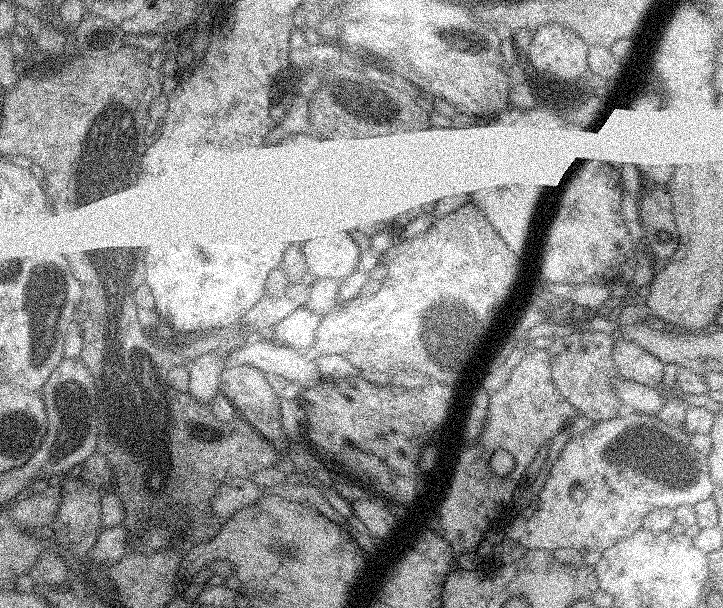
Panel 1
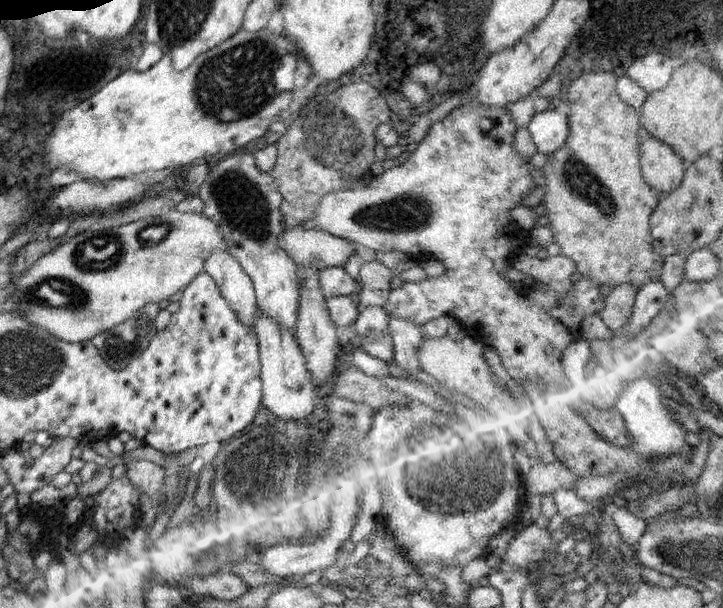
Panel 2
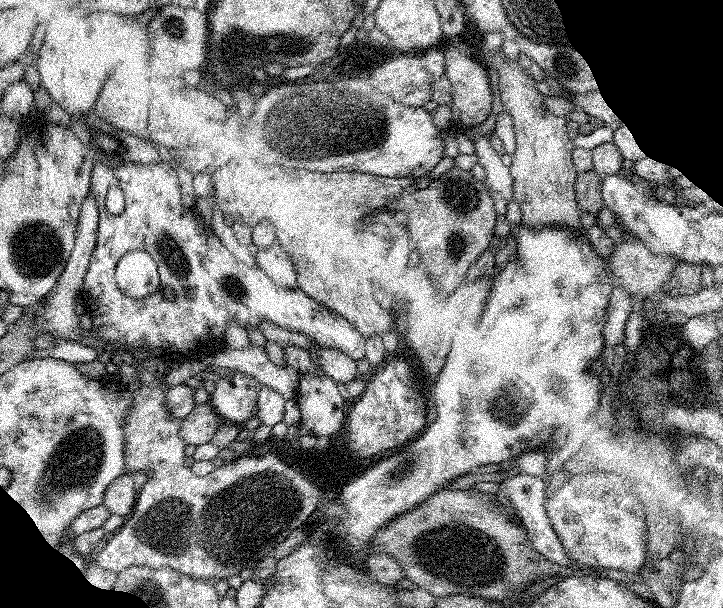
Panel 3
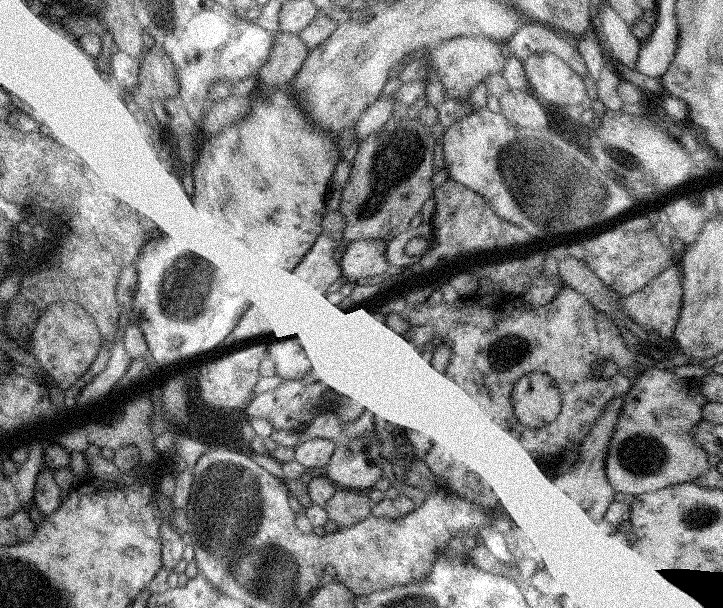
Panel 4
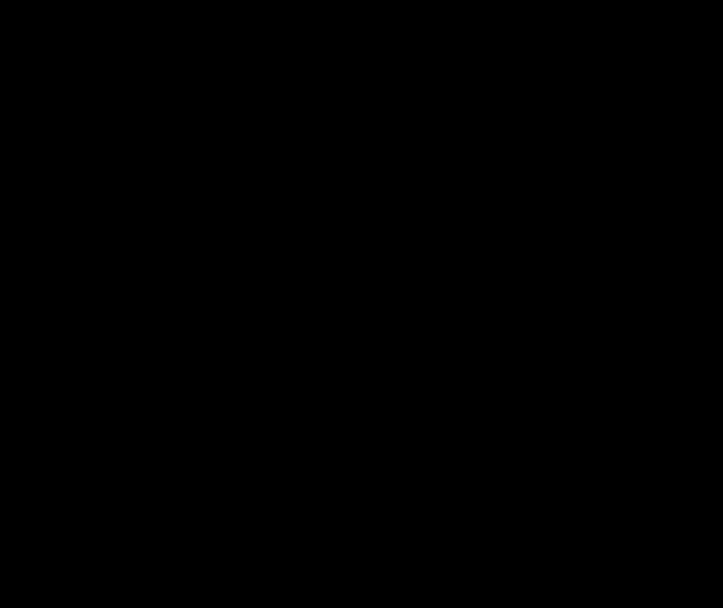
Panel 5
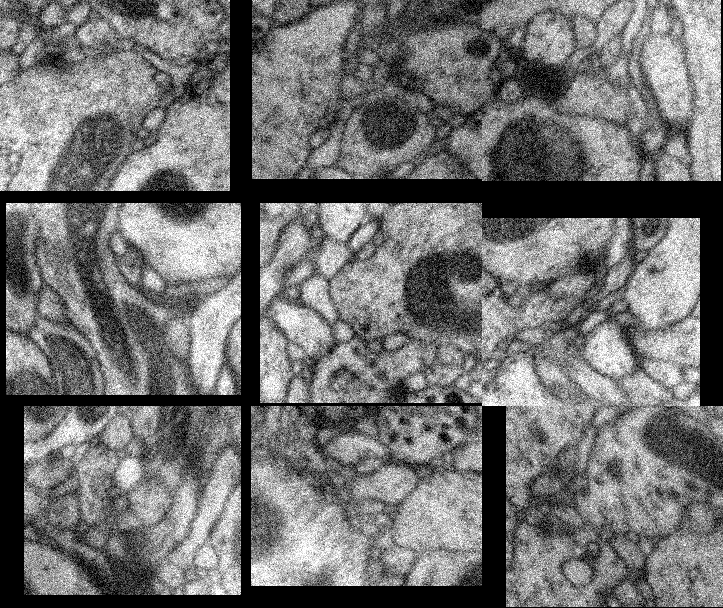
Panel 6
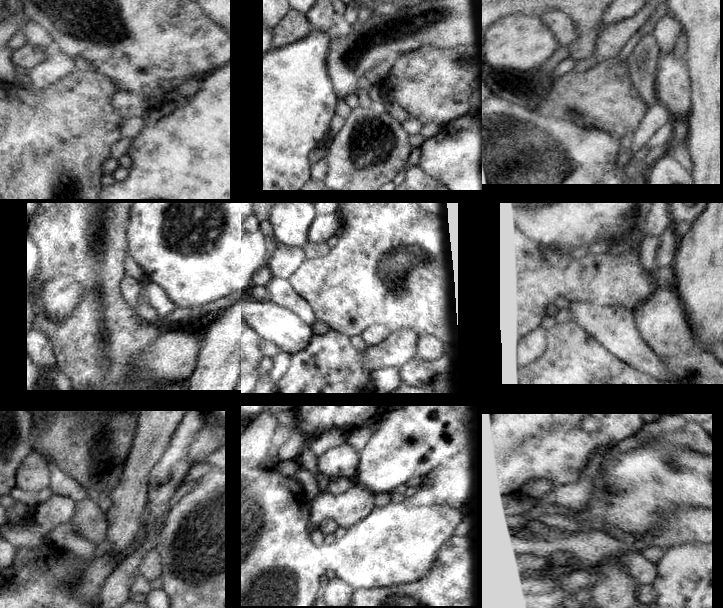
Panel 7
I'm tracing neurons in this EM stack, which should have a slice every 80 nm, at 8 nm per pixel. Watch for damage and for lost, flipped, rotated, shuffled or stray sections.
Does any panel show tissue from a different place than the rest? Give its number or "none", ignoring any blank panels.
2

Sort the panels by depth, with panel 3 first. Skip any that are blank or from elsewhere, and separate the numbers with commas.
3, 4, 7, 6, 1

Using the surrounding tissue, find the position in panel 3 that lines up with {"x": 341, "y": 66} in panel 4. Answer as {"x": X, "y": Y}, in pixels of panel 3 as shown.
{"x": 550, "y": 168}

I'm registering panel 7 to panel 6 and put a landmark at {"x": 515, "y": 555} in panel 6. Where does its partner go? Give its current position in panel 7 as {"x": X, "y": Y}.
{"x": 438, "y": 569}

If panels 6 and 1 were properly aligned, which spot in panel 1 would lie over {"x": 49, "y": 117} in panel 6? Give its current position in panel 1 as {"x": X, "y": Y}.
{"x": 60, "y": 127}

